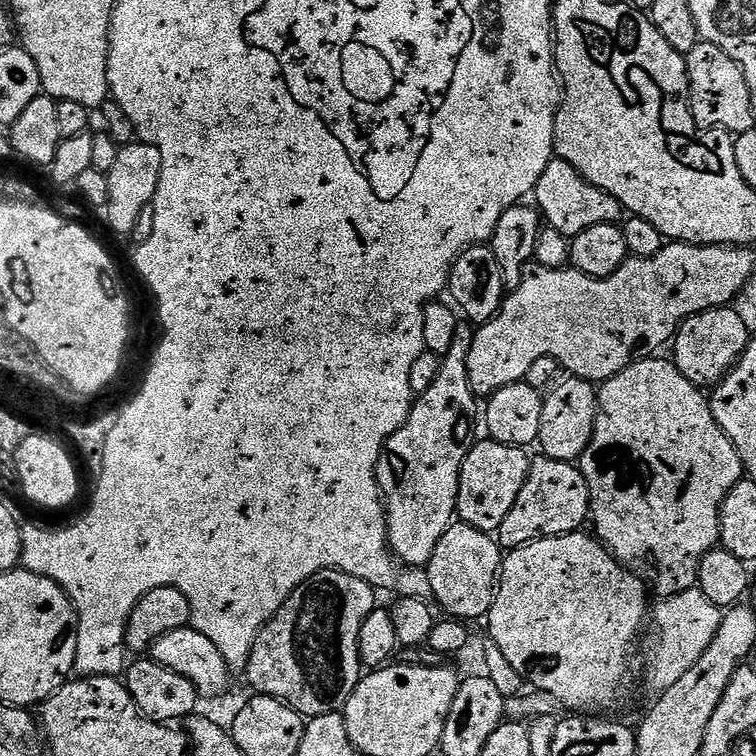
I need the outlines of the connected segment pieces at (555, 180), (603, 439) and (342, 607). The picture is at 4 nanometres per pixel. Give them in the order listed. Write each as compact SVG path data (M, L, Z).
M554 158L546 166L546 170L542 170L542 178L538 178L536 183L535 200L535 207L543 223L569 238L582 234L582 230L590 230L590 226L620 224L625 215L624 208L616 196L594 186L581 176L577 168L570 166L570 162L559 158Z
M641 358L599 385L594 434L586 450L580 456L578 467L586 478L586 486L590 490L590 502L592 503L590 520L593 525L596 523L595 535L599 537L604 547L621 562L644 560L648 555L652 555L652 560L656 563L657 597L667 598L697 587L696 579L698 570L702 566L702 558L706 558L706 554L710 554L712 549L720 544L720 511L724 505L724 499L744 476L744 464L740 461L734 442L730 442L722 426L718 426L712 413L709 397L701 389L696 388L694 382L690 382L690 378L685 378L671 359L656 359L660 358Z
M331 568L314 574L290 594L282 610L259 632L248 659L246 679L259 695L281 700L305 718L340 712L350 694L354 694L362 675L358 630L362 630L362 622L377 608L376 595L377 589L345 572Z

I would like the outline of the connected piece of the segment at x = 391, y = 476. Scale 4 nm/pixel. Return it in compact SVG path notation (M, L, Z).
M468 322L454 330L454 343L440 361L434 386L415 397L408 420L388 439L376 467L388 518L388 547L397 560L413 569L427 566L438 538L457 519L460 471L473 439L472 411L478 404L466 370L473 335L473 325Z

